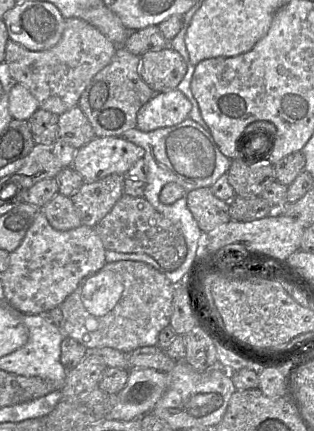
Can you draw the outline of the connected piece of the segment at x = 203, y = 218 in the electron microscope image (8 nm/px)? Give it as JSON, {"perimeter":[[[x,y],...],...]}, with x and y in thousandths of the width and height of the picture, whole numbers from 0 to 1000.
{"perimeter":[[[669,434],[592,448],[596,478],[650,543],[678,541],[732,510],[729,469],[691,459]]]}

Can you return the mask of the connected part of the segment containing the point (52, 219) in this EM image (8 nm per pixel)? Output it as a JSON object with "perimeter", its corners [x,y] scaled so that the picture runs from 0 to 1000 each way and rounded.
{"perimeter":[[[182,448],[131,483],[159,522],[188,536],[210,536],[261,522],[248,490],[226,457]]]}

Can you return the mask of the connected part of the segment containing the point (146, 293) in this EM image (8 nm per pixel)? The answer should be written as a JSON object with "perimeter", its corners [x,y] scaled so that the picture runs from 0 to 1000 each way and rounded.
{"perimeter":[[[338,608],[318,626],[271,645],[188,710],[197,722],[194,766],[277,810],[360,807],[414,819],[446,805],[497,803],[510,768],[541,749],[554,664],[522,633],[462,608]]]}

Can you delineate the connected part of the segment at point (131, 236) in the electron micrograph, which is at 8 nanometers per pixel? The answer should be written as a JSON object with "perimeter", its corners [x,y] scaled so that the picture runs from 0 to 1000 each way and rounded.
{"perimeter":[[[392,450],[299,529],[338,580],[471,589],[529,629],[561,626],[592,599],[596,571],[580,536],[455,455]]]}

